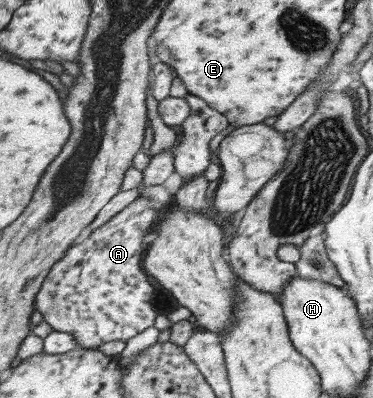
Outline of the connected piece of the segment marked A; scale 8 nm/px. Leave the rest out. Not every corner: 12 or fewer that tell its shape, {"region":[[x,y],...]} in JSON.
{"region":[[141,195],[74,241],[38,310],[82,349],[155,325]]}

